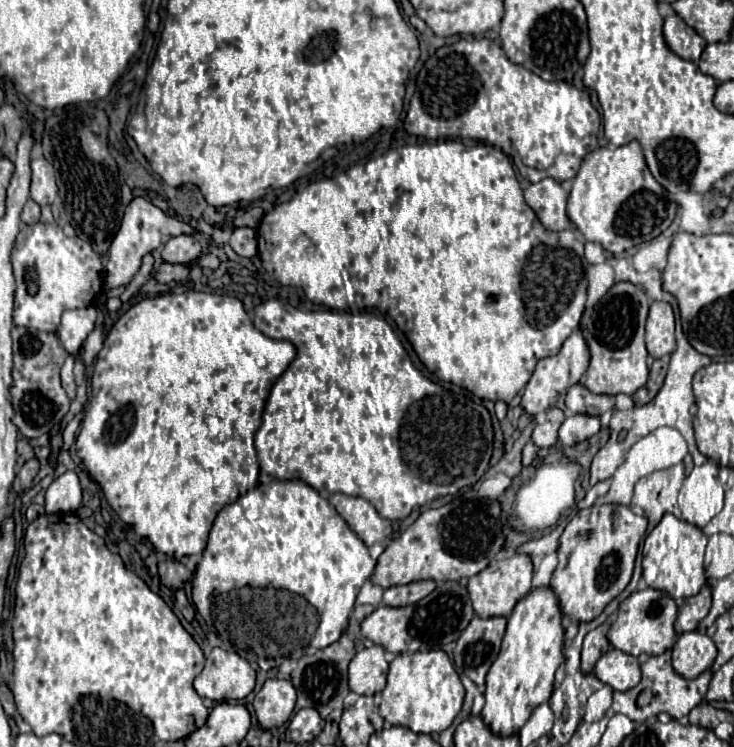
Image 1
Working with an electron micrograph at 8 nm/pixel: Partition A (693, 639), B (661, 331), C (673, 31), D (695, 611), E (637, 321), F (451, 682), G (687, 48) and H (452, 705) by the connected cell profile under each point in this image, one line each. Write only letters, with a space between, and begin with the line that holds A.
A
B
C G
D
E
F H

